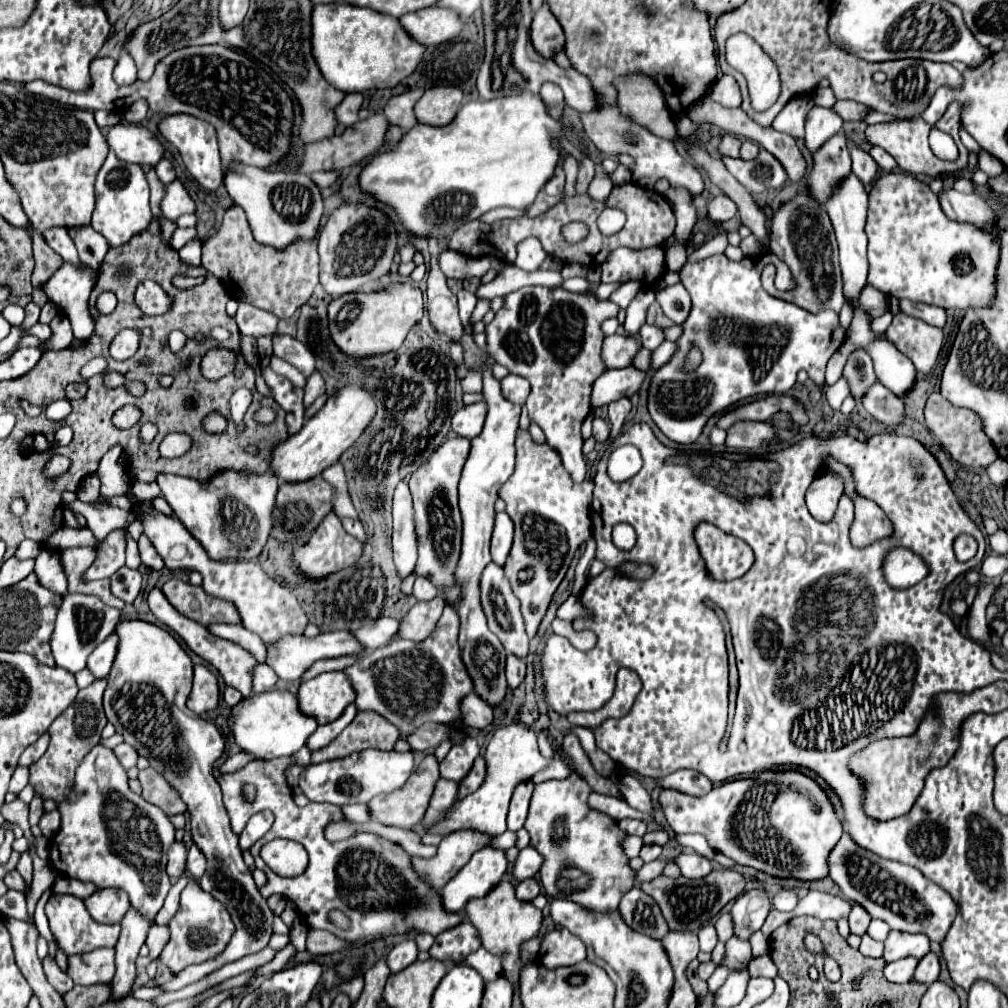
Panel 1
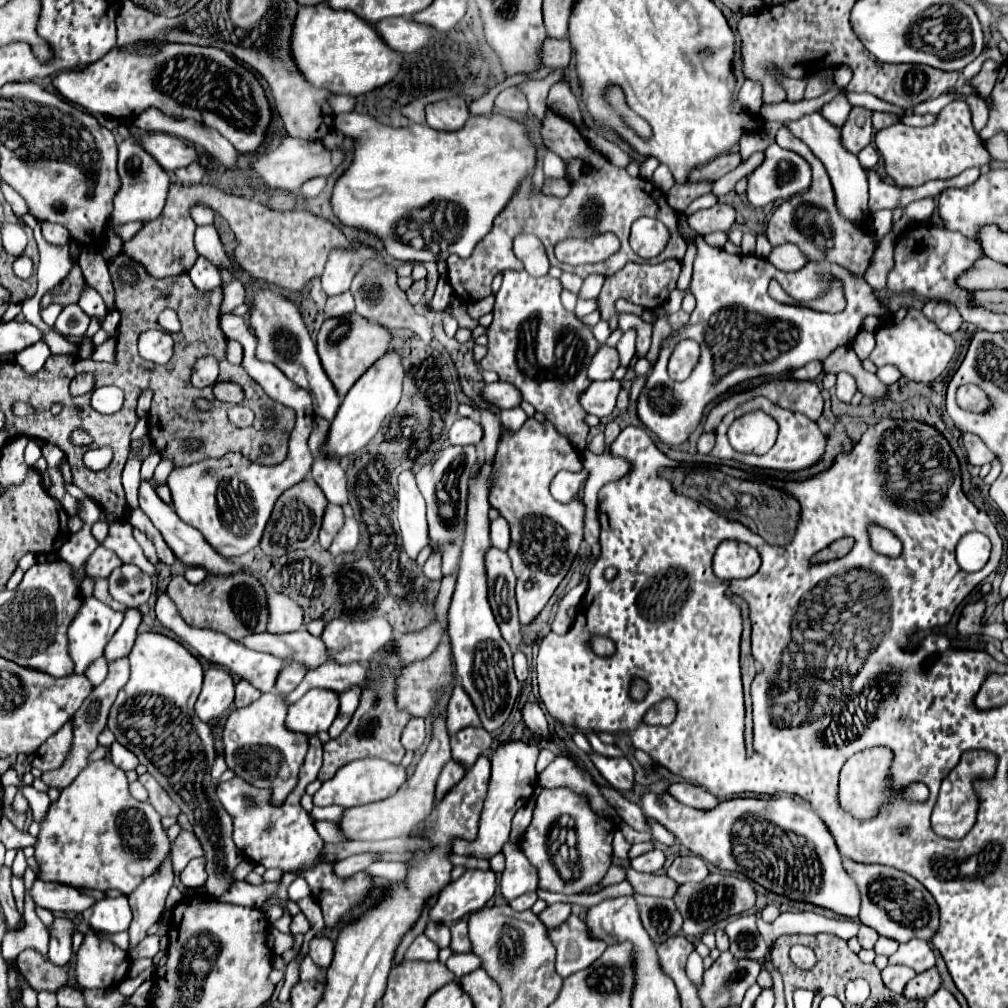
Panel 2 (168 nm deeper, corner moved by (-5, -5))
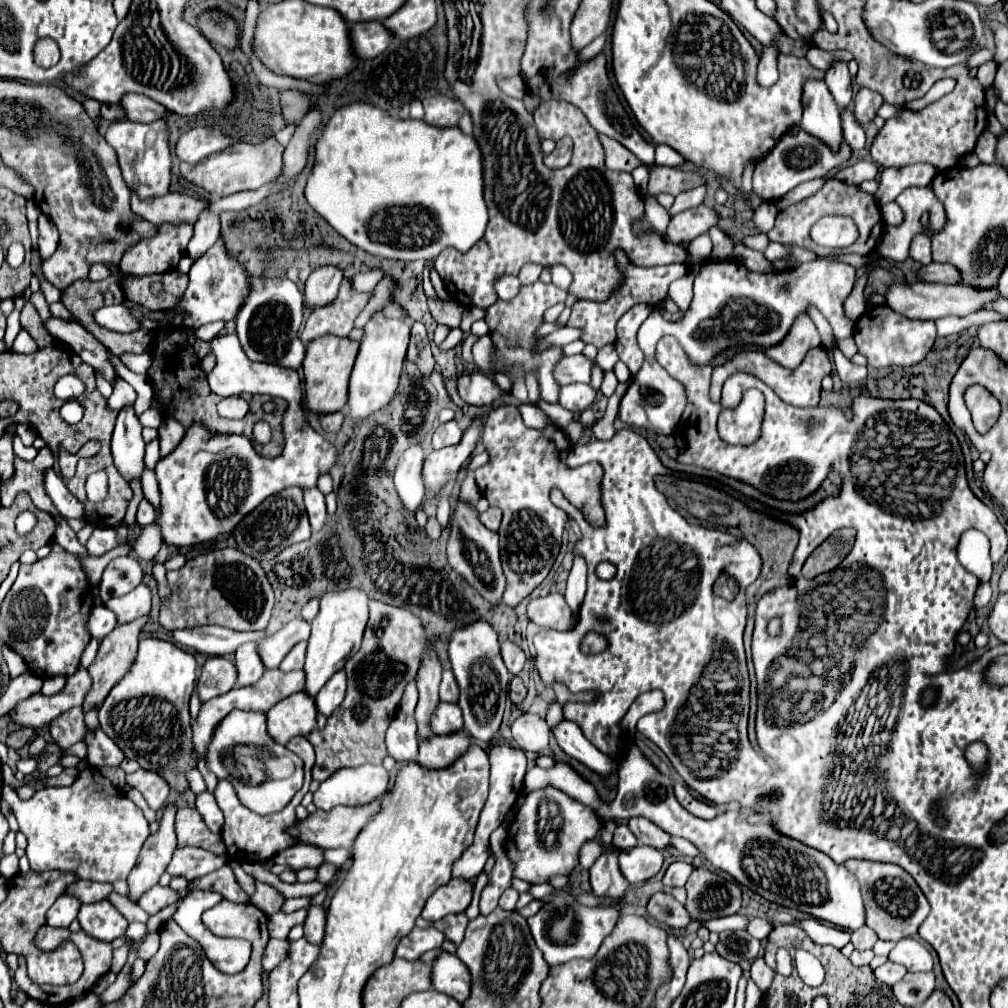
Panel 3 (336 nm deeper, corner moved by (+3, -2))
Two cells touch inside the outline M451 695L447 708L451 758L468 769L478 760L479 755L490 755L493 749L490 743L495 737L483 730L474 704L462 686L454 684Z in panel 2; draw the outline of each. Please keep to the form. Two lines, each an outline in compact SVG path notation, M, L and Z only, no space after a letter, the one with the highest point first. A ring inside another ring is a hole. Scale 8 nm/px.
M458 683L454 684L452 697L447 708L447 728L449 736L464 727L480 727L478 713L476 713L474 704L466 694L463 687Z
M464 727L450 736L451 758L462 763L468 769L478 760L479 755L490 755L493 749L494 735L483 730L483 727Z

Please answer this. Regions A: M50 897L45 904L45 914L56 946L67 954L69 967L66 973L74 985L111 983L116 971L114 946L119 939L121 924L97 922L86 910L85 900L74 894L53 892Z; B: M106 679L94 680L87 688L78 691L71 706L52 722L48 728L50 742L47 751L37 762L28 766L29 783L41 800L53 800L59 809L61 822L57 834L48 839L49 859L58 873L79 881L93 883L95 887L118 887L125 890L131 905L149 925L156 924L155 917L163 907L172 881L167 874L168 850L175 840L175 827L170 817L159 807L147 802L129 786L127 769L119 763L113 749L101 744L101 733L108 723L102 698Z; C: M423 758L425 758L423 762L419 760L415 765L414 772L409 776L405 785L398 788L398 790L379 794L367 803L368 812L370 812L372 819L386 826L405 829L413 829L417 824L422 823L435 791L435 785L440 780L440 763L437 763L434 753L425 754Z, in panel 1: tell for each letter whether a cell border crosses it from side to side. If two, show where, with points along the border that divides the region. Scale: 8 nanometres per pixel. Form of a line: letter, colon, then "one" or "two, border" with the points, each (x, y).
A: two, border (113, 948), (104, 946), (68, 957)
B: two, border (99, 743), (82, 758), (76, 768), (72, 791), (64, 800), (56, 804)
C: one

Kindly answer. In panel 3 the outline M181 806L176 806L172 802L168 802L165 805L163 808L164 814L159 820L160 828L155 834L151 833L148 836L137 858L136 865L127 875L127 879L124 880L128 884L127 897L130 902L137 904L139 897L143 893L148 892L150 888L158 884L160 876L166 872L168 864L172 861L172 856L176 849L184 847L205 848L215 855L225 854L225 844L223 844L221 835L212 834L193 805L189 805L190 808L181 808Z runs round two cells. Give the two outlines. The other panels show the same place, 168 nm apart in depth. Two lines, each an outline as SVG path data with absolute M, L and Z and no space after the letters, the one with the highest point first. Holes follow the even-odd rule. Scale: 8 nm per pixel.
M168 802L167 805L163 808L162 818L160 818L159 829L155 834L150 834L148 839L143 845L142 851L140 852L137 863L132 868L127 879L124 881L128 884L128 894L127 897L130 899L130 902L134 904L138 903L139 897L143 893L148 892L150 888L158 884L160 876L166 872L168 864L172 861L172 856L177 849L177 836L175 833L175 815L178 806L172 802Z
M189 805L190 808L181 808L181 806L178 806L175 815L177 849L205 848L215 855L225 854L225 844L221 835L212 834L193 805Z

